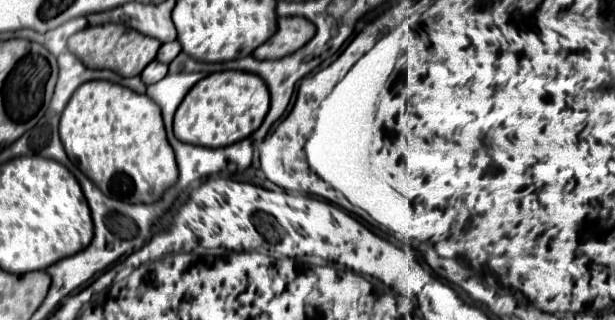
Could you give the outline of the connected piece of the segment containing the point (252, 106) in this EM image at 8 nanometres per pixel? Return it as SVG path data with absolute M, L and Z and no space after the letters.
M220 71L204 77L188 91L174 113L174 135L192 145L228 147L250 137L264 121L270 107L268 87L260 77L246 71Z

